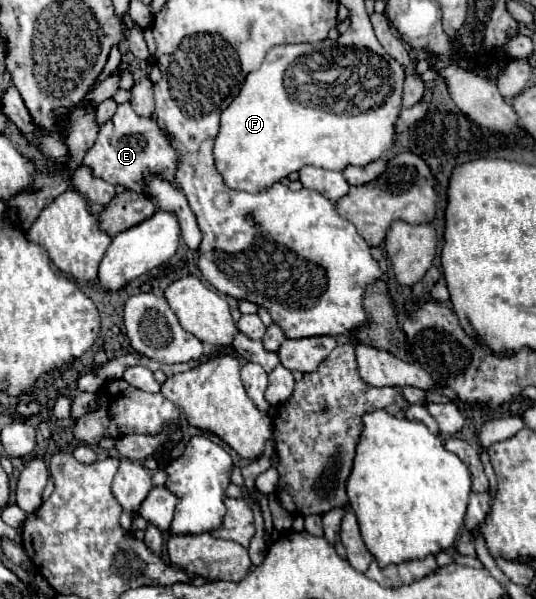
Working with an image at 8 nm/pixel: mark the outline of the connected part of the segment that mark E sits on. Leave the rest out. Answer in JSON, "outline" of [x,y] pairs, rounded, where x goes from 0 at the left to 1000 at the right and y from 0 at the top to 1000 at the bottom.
{"outline":[[[229,172],[218,179],[218,189],[203,205],[196,205],[185,215],[181,235],[162,252],[159,275],[174,282],[174,289],[196,302],[215,302],[218,309],[241,309],[244,319],[274,326],[274,292],[293,292],[304,302],[315,302],[323,312],[326,306],[326,285],[330,285],[330,255],[319,245],[315,229],[300,219],[293,199],[282,195],[259,195],[241,172]]]}

